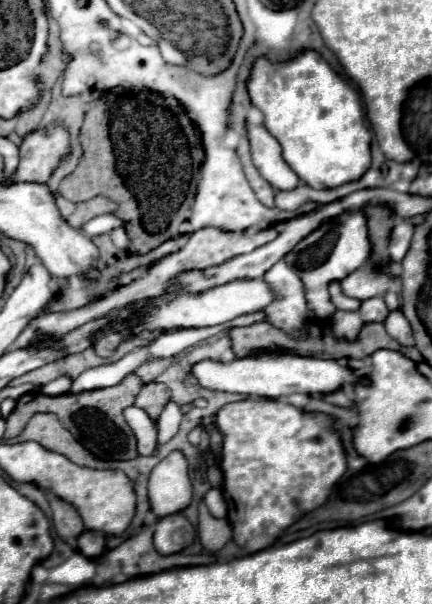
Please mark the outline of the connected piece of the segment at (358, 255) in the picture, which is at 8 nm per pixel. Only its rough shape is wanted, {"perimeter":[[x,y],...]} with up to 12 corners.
{"perimeter":[[364,211],[338,215],[284,259],[308,309],[330,319],[328,283],[370,259]]}

